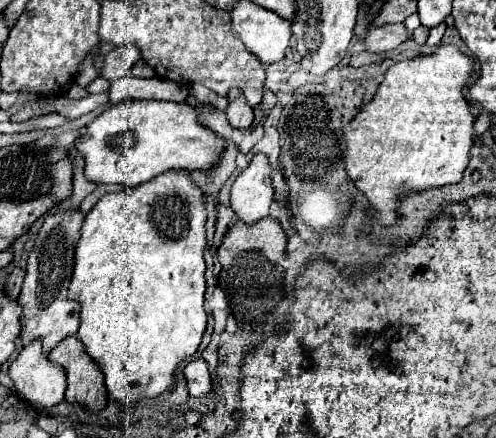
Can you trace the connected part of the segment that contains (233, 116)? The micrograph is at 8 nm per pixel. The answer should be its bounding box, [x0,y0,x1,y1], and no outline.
[225,87,253,129]

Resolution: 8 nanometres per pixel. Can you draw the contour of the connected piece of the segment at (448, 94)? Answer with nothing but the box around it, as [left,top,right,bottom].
[343,45,475,225]

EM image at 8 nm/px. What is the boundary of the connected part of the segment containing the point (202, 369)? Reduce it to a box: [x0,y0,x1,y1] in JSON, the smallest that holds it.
[183,359,211,397]

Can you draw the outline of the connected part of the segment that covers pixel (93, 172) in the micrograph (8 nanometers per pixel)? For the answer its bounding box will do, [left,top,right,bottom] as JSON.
[77,101,225,187]

